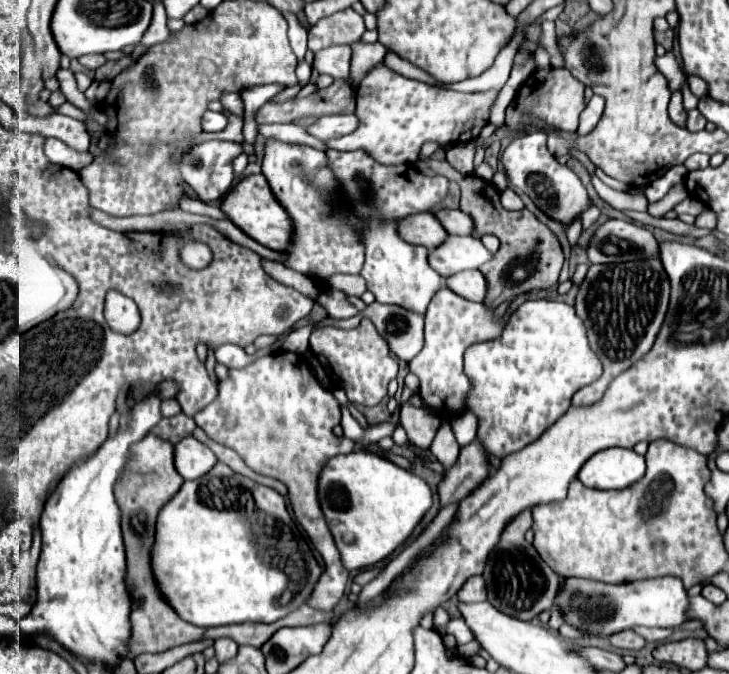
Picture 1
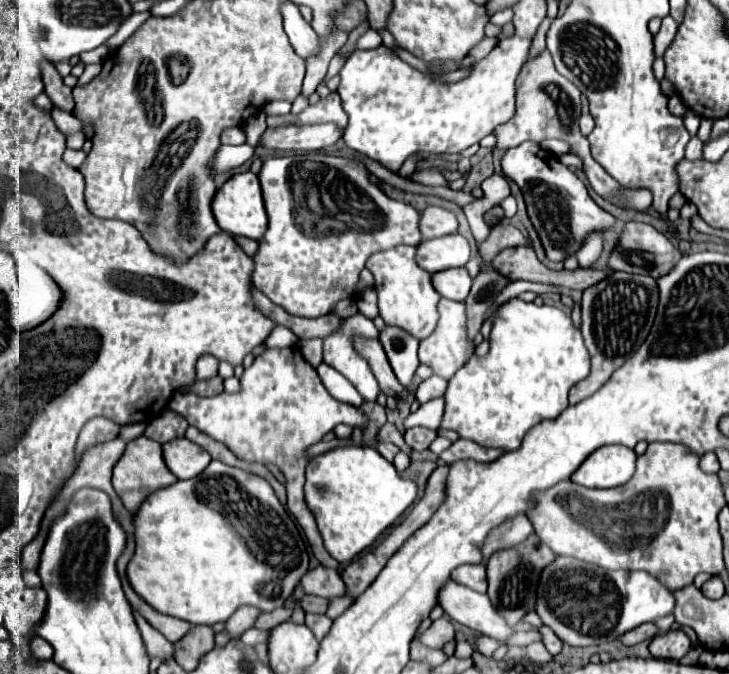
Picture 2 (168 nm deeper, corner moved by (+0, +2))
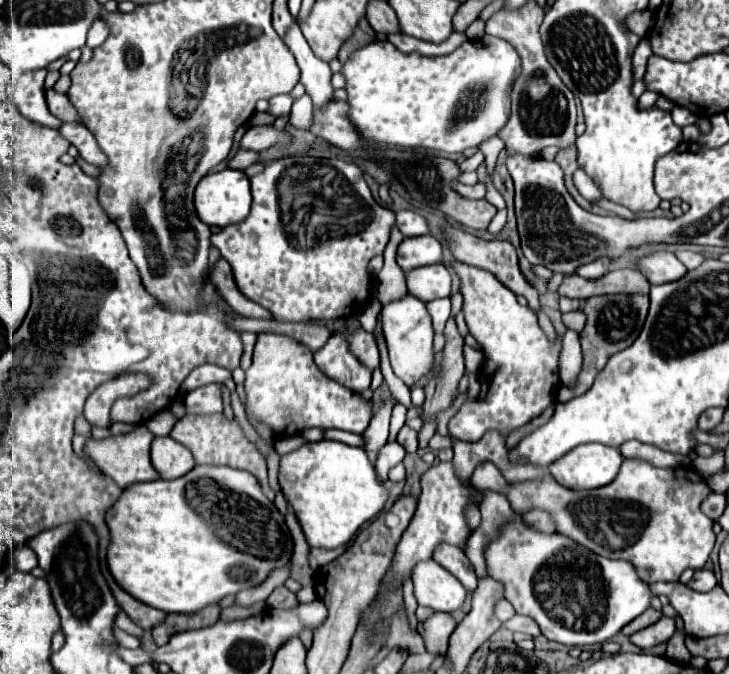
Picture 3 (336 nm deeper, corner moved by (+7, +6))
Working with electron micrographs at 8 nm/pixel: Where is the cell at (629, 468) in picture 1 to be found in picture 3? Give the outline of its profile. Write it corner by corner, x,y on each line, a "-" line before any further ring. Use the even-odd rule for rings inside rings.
587,443
569,451
559,463
553,463
549,473
565,487
597,489
617,477
621,463
623,455
619,449
601,443

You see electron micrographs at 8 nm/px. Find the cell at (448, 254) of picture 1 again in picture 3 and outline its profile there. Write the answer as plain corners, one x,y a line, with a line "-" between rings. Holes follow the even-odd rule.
433,235
421,237
405,237
397,249
397,263
403,271
411,271
423,265
441,263
443,259
443,243

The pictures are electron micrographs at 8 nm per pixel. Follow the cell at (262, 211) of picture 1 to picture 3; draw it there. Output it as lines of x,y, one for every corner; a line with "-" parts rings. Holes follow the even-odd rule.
223,169
215,173
207,173
203,181
199,181
199,187
195,189
195,207
199,211
199,219
207,225
235,225
247,219
251,211
251,187
249,179
239,169

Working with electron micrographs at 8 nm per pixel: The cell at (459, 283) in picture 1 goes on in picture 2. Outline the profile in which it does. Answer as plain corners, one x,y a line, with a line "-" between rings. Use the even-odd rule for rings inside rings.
464,267
434,273
434,289
452,301
464,301
472,287
472,279

